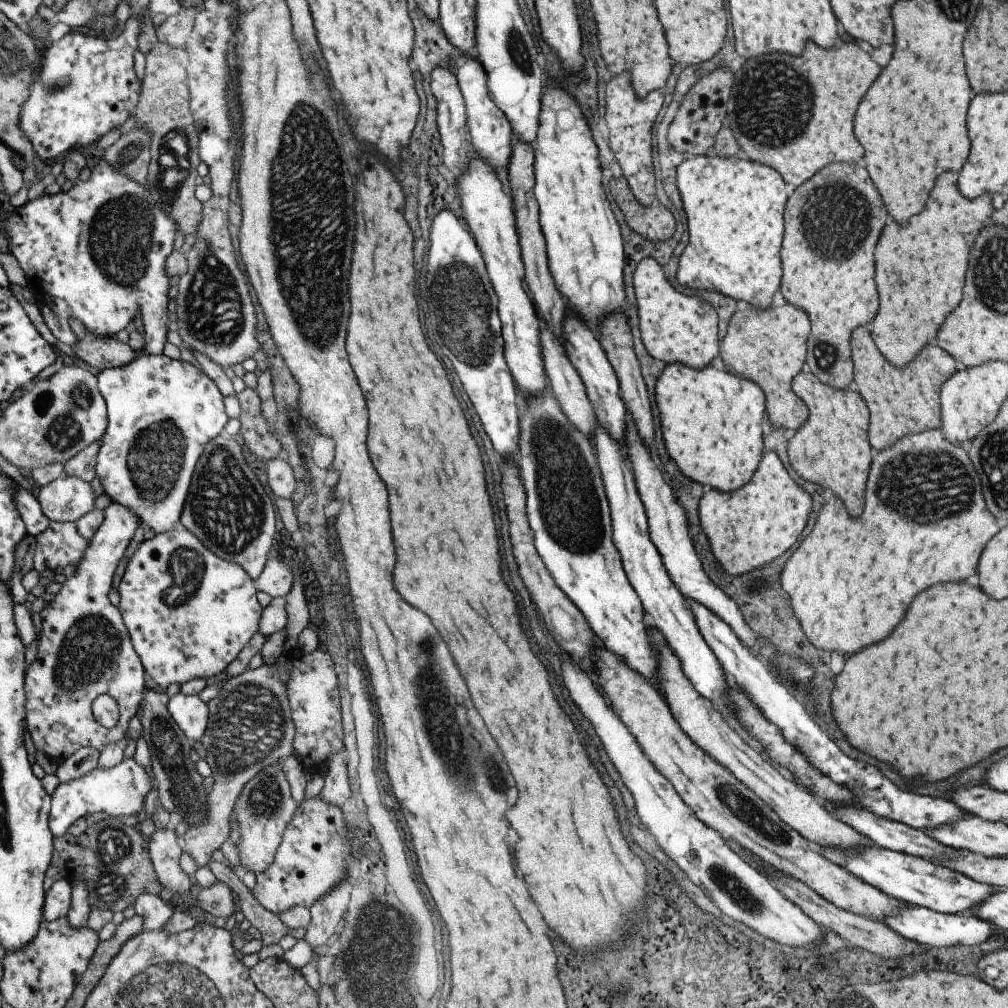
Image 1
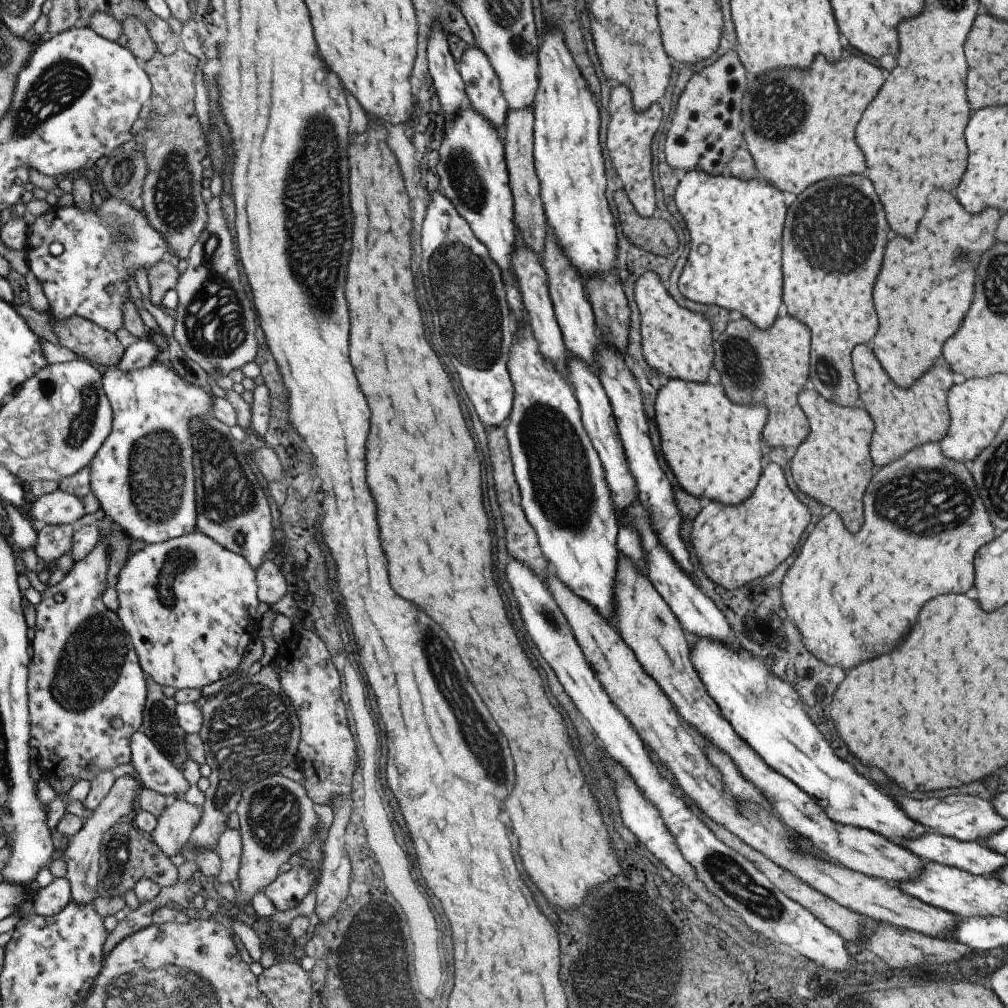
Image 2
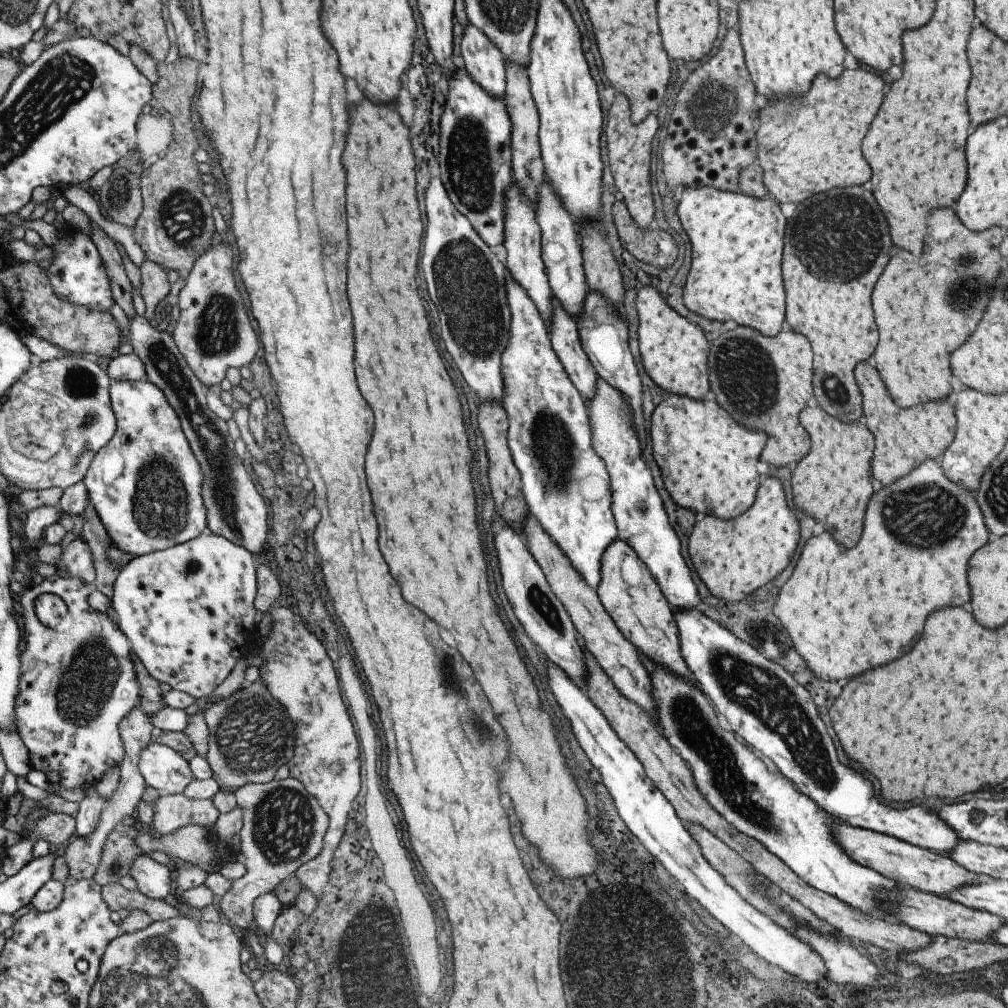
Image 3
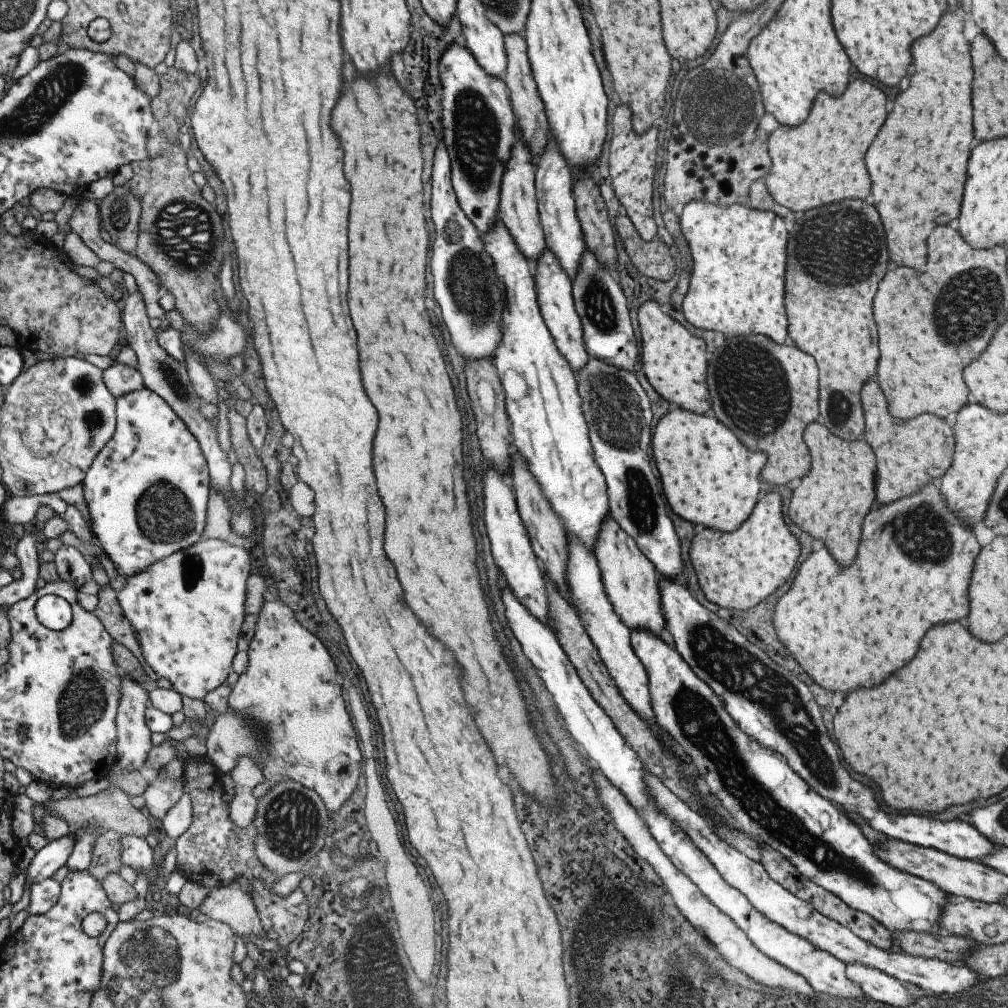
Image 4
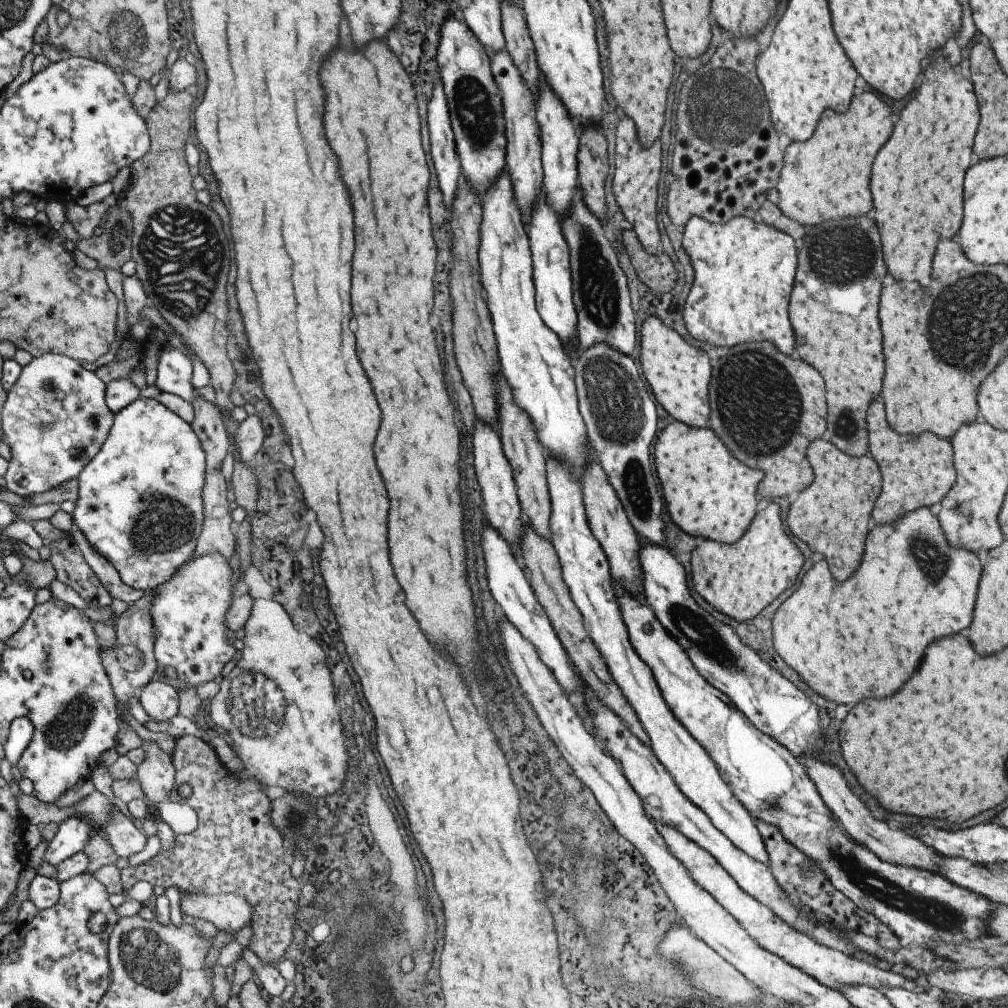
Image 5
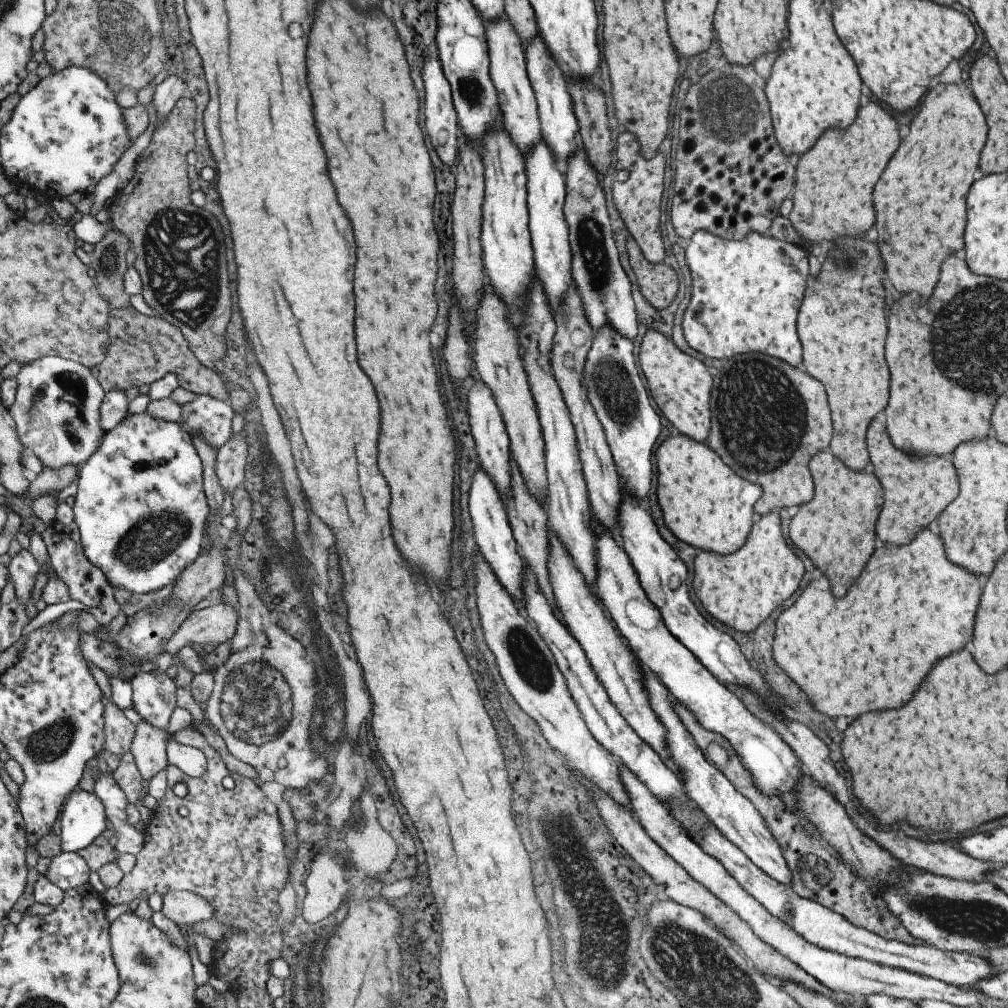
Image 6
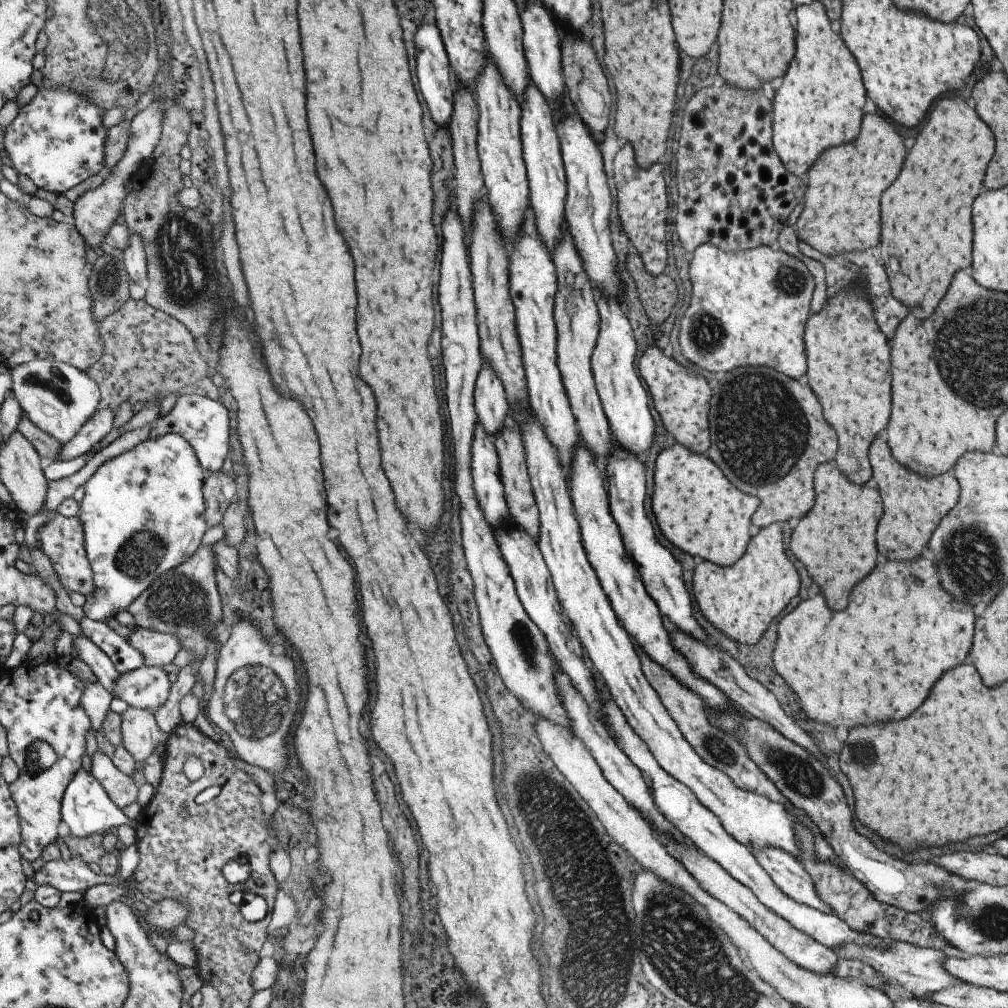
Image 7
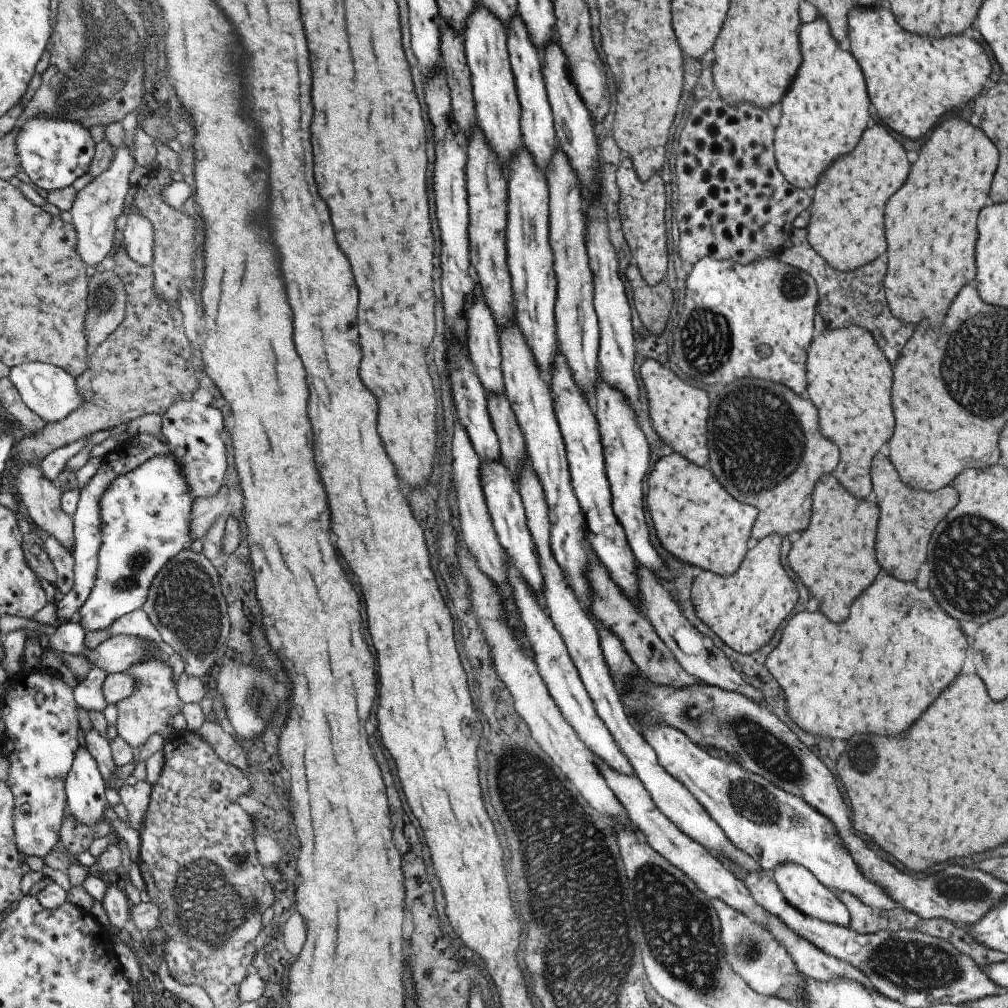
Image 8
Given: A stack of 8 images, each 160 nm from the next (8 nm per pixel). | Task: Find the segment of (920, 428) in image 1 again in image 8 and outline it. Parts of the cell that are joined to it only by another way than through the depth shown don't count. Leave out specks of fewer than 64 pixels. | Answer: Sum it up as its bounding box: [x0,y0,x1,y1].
[871,454,957,582]

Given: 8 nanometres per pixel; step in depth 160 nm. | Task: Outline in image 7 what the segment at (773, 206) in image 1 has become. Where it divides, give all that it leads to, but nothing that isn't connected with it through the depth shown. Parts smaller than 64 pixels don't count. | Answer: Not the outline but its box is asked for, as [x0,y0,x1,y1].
[679,243,813,380]

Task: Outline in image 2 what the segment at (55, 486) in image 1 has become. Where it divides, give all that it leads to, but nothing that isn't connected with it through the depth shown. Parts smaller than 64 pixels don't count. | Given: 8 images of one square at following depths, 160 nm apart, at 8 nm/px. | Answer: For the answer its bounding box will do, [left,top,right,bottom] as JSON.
[28,491,84,525]

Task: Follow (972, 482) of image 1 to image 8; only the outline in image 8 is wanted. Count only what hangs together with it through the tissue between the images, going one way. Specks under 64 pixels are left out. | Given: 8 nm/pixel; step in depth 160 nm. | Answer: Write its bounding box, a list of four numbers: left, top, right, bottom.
[764,576,968,740]

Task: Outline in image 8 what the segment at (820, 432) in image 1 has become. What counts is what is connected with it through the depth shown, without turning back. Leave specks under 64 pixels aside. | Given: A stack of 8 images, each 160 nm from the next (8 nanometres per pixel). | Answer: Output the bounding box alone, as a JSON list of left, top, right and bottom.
[787,476,879,622]

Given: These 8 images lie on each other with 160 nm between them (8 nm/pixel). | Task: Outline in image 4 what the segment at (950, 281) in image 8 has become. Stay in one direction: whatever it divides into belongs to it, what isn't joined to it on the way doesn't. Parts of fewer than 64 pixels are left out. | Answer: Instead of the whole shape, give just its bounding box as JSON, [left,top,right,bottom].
[865,8,971,270]

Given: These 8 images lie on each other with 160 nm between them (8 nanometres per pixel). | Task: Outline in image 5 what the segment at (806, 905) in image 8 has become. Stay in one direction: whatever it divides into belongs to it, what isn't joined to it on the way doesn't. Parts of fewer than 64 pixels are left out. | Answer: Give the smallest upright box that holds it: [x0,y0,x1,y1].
[545,457,767,865]

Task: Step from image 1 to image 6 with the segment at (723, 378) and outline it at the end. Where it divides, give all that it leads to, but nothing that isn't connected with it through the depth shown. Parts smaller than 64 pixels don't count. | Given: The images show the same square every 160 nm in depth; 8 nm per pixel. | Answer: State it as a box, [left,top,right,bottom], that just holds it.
[655,433,762,555]

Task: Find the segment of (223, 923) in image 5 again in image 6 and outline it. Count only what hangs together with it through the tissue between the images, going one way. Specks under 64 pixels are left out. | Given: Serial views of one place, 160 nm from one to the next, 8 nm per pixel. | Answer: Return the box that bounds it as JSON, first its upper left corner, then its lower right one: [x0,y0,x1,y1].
[161,891,214,926]

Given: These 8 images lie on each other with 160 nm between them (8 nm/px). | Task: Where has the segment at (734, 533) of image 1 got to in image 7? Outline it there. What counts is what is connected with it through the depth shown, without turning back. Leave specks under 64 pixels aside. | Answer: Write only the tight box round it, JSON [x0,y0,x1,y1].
[691,523,799,644]

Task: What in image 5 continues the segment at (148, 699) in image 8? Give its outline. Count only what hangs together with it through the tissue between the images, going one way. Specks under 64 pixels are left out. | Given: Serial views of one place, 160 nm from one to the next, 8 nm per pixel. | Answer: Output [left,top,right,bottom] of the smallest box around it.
[135,741,174,806]

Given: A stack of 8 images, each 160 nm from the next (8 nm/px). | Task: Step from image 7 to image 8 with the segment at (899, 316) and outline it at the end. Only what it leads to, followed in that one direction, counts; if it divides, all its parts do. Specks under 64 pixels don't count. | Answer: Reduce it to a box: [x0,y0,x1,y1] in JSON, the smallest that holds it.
[777,208,913,366]

